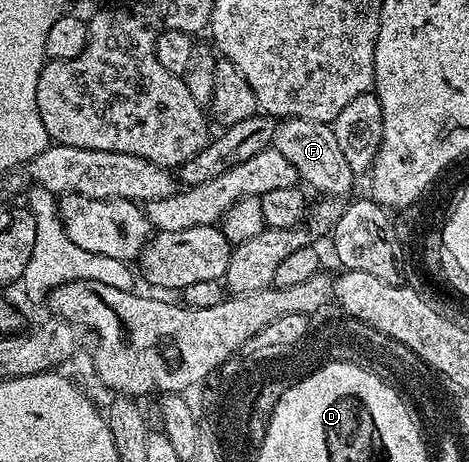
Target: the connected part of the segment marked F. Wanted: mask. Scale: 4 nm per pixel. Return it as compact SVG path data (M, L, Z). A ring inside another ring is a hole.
M287 118L279 121L274 127L273 149L285 156L296 168L299 179L307 182L318 196L330 200L342 200L342 197L353 188L356 175L348 168L348 160L340 153L340 144L336 144L333 125L329 122Z

